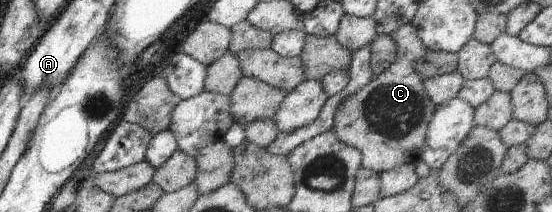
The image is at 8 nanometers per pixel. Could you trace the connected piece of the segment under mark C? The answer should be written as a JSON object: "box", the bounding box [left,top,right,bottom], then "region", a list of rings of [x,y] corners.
{"box":[332,24,436,174],"region":[[[406,24],[391,33],[397,45],[396,61],[384,73],[377,75],[376,79],[370,81],[366,87],[352,93],[344,101],[340,101],[340,105],[336,107],[332,127],[336,139],[358,149],[362,154],[361,167],[379,174],[394,169],[395,166],[416,164],[420,161],[420,151],[426,145],[428,123],[430,123],[434,109],[436,109],[434,103],[426,95],[423,79],[416,73],[417,64],[426,55],[427,49],[424,47],[424,43],[418,39],[418,34],[415,31],[414,25]]]}

